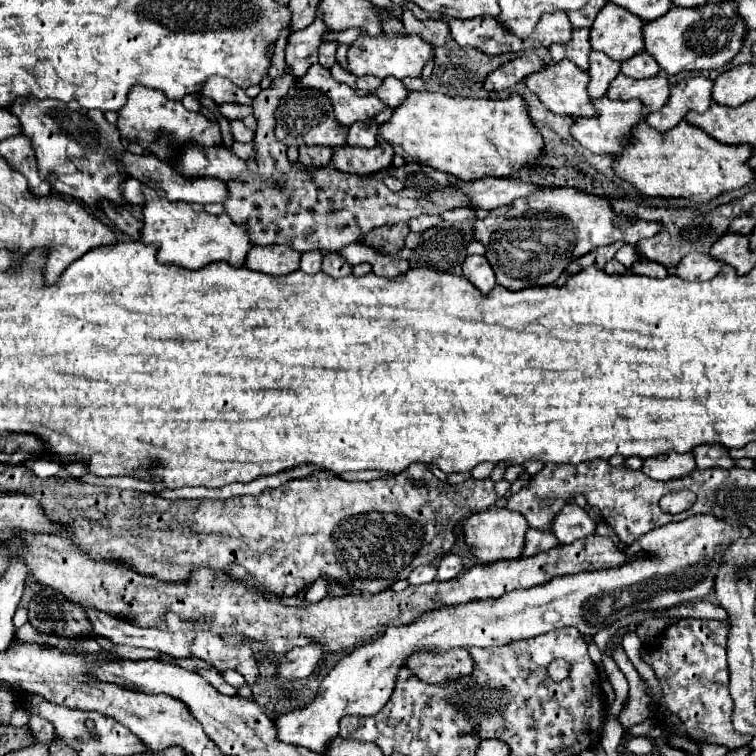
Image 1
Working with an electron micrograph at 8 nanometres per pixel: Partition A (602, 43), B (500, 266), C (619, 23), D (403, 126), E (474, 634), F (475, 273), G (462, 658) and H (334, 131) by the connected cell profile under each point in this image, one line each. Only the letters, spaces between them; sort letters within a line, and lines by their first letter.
A C
B
D
E
F
G
H

